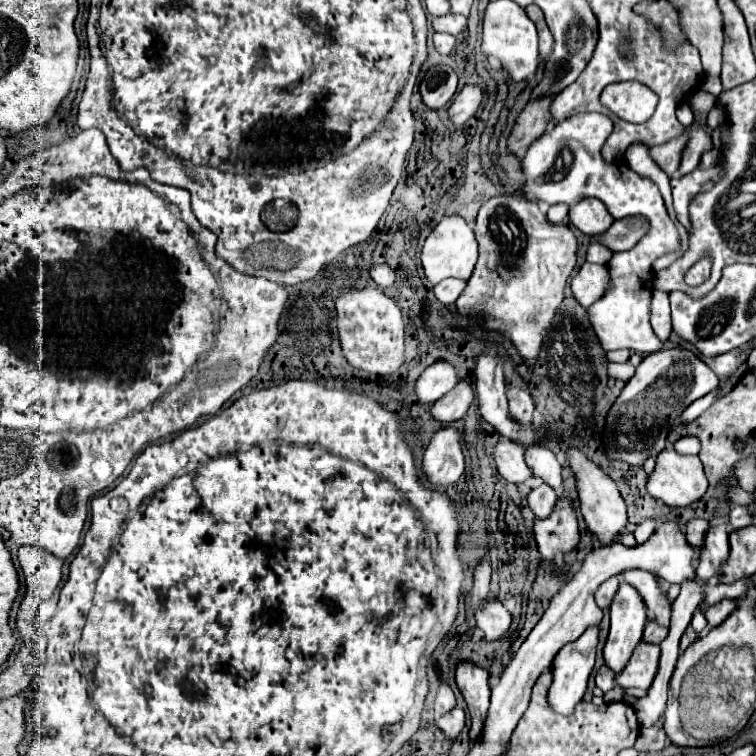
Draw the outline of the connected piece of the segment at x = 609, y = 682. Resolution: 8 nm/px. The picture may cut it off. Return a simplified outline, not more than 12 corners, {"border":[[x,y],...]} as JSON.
{"border":[[602,666],[596,686],[606,694],[614,688],[614,672]]}

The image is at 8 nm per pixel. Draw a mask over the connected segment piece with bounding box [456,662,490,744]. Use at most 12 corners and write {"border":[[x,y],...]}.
{"border":[[458,664],[456,684],[472,716],[470,742],[480,740],[490,706],[488,672]]}

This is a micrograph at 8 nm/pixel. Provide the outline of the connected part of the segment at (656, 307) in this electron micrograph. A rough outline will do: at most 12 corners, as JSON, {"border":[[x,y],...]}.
{"border":[[652,290],[650,324],[660,340],[672,332],[668,292]]}

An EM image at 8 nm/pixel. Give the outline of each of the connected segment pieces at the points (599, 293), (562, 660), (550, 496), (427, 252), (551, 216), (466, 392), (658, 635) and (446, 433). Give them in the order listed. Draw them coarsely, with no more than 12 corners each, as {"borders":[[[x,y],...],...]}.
{"borders":[[[586,262],[572,280],[586,308],[610,288],[608,266]],[[600,626],[566,644],[552,662],[548,702],[572,714],[596,660]],[[548,484],[528,494],[528,506],[538,518],[552,512],[558,496]],[[444,216],[422,248],[424,274],[468,280],[478,258],[472,224]],[[554,204],[546,218],[552,224],[570,224],[568,206]],[[468,380],[434,402],[442,424],[460,420],[474,400]],[[656,618],[648,620],[644,642],[658,644],[668,636],[668,628]],[[442,426],[430,440],[422,470],[434,488],[464,474],[462,434]]]}

